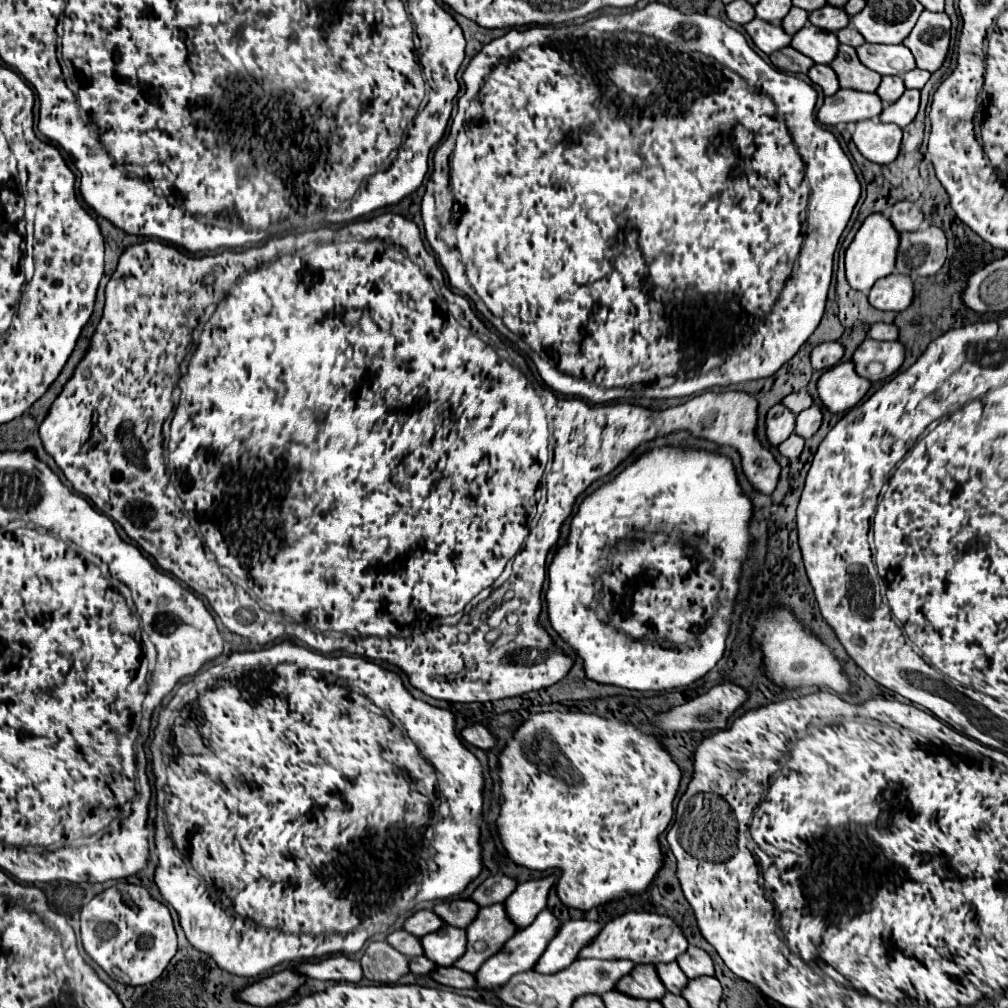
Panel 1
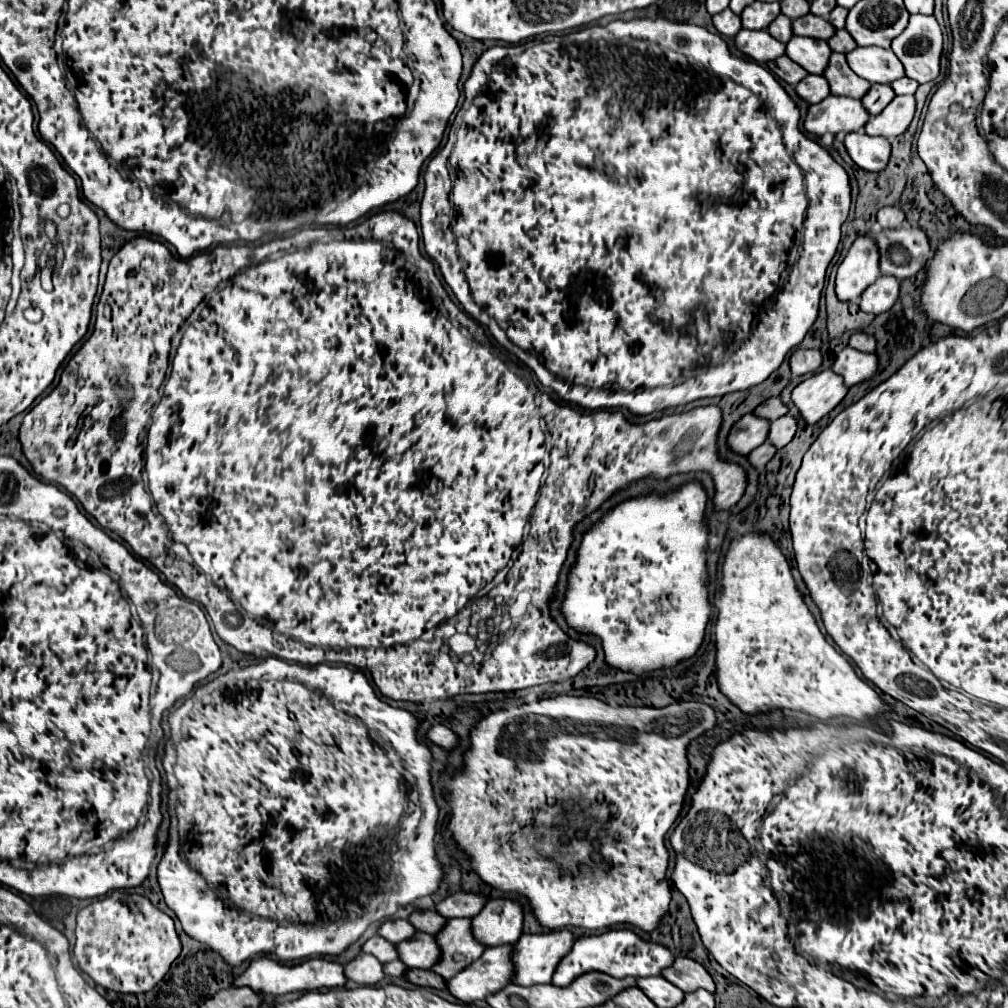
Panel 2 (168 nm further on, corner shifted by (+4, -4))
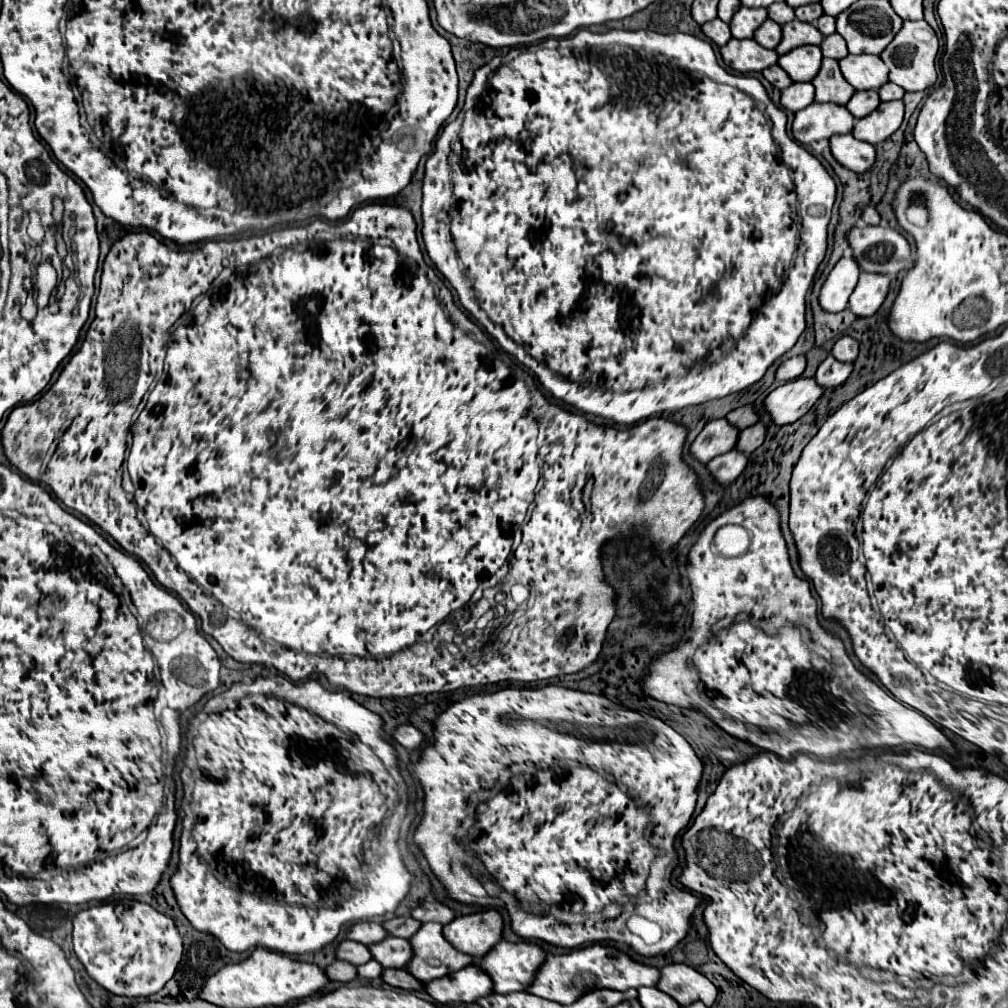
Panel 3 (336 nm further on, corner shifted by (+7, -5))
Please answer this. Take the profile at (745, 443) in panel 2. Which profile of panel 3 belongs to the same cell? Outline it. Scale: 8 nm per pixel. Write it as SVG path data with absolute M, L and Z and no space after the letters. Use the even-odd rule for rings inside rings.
M715 419L709 421L701 433L695 437L695 441L689 445L689 453L699 461L707 463L717 455L723 455L731 451L737 443L739 431L731 427L725 419Z

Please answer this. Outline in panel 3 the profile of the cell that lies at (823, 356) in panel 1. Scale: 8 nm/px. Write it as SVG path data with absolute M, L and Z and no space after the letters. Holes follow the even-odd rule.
M803 355L791 357L791 359L785 359L785 361L777 367L775 379L777 379L777 381L793 381L793 379L797 379L803 371L805 371L805 357L803 357Z

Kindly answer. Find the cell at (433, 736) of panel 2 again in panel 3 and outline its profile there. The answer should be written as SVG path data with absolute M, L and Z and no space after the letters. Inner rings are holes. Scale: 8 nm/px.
M399 725L395 731L393 731L393 739L403 745L405 749L415 749L423 743L423 733L419 729L415 729L413 725Z

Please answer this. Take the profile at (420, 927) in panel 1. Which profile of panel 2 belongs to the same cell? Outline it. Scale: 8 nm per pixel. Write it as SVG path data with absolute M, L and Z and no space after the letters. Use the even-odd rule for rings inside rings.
M388 920L382 924L380 928L380 936L390 940L392 944L400 944L404 940L408 940L408 936L414 936L416 928L412 928L412 924L408 924L408 920Z

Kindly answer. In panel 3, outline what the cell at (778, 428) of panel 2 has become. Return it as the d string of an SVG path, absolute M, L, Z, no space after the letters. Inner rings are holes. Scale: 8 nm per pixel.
M757 423L757 425L751 425L751 427L743 429L743 431L739 431L735 449L737 449L737 451L743 451L745 455L753 453L753 451L763 443L763 439L765 439L765 431L767 431L767 429L765 429L763 423Z

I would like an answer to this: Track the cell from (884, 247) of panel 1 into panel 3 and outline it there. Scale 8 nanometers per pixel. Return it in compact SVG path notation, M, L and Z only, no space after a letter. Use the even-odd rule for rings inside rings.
M841 257L837 265L827 275L821 291L819 291L819 305L827 313L839 313L847 307L849 295L853 293L857 279L859 279L859 265L853 257Z

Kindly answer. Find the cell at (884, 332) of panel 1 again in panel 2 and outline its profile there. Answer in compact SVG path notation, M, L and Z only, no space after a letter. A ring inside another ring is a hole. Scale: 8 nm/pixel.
M854 332L850 336L850 346L860 350L860 352L874 352L876 350L876 338L868 336L864 332Z

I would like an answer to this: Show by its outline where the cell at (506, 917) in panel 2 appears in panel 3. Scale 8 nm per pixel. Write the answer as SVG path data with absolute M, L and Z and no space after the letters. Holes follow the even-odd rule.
M487 909L471 915L459 915L443 927L447 941L461 953L473 959L483 957L495 943L501 941L503 919L499 911Z

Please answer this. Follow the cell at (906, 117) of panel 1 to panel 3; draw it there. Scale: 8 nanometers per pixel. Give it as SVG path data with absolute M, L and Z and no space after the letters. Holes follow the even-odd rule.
M887 101L881 103L875 111L867 117L859 119L851 131L851 135L859 141L877 145L891 137L903 121L903 103L901 101Z

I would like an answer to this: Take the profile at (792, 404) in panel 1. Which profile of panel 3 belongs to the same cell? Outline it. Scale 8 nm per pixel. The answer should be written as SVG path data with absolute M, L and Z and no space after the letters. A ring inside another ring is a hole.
M745 405L745 407L737 407L737 409L733 409L731 413L727 413L725 419L727 419L733 427L737 427L737 429L745 429L745 427L755 425L755 423L759 421L759 417L757 417L757 413L753 411L751 405Z

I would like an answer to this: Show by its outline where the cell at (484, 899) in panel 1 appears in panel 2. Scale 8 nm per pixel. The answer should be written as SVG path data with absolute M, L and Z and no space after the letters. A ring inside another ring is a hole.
M456 892L456 894L448 896L446 900L442 900L436 906L436 910L448 918L474 918L484 908L486 902L488 902L488 896L484 896L484 894Z

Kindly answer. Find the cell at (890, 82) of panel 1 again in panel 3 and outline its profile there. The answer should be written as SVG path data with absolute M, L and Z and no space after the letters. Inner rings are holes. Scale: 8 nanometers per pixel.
M857 91L857 93L849 99L849 103L847 103L845 107L849 109L849 113L851 113L855 119L861 119L861 117L865 117L869 111L877 109L879 103L881 103L881 101L879 101L879 97L877 97L875 91Z

